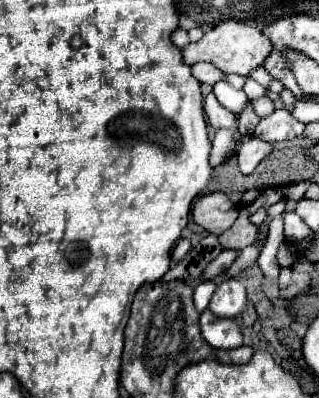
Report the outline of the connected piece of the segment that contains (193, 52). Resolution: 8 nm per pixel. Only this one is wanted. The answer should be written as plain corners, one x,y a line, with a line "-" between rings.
223,21
217,27
213,27
209,33
205,33
201,41
187,45
183,49
183,59
187,65
193,65
197,61
207,61
219,67
223,73
235,73
235,75
249,77
253,69
263,67
271,51
273,51
273,43
269,43
269,37
255,25
247,25
241,21

